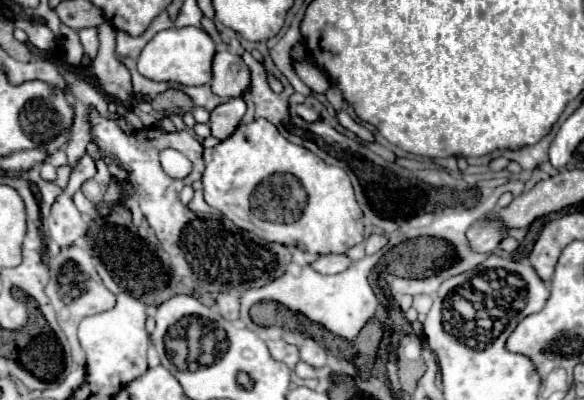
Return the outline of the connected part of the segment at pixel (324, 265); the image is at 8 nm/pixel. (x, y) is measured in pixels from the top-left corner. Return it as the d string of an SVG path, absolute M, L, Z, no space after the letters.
M328 254L328 256L320 256L310 266L320 274L338 274L350 266L350 260L344 254Z

